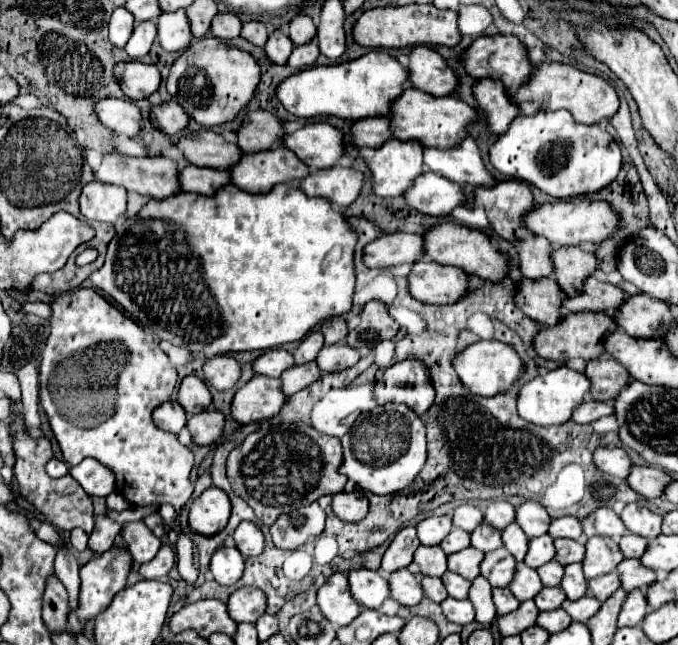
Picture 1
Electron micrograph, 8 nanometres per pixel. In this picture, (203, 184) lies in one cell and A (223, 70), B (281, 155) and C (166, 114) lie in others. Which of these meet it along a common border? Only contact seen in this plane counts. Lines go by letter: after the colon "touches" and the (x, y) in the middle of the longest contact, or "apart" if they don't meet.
A: apart
B: touches (230, 175)
C: apart

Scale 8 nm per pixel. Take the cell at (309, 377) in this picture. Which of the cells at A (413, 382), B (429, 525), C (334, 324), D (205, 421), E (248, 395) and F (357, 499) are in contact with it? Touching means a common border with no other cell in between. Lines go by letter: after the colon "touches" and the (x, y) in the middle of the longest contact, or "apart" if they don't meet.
A: apart
B: apart
C: apart
D: apart
E: touches (281, 388)
F: apart

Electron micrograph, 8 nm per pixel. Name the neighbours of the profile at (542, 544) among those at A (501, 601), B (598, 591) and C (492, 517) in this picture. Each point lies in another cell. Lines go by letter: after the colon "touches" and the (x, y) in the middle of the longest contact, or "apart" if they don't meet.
A: apart
B: apart
C: apart

